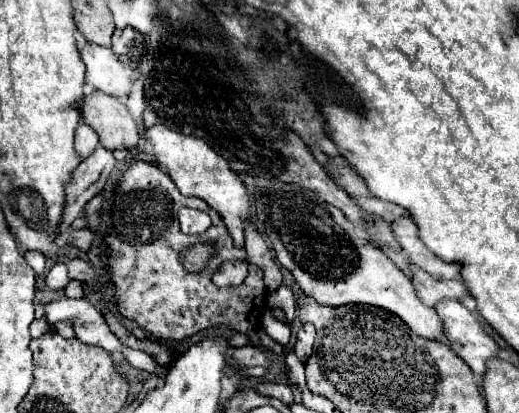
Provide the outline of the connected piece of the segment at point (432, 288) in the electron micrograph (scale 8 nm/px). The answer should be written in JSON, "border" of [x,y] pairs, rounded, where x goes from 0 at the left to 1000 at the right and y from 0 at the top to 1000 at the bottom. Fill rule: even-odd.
{"border":[[[792,642],[792,685],[800,695],[803,719],[827,743],[834,743],[846,724],[888,724],[892,714],[904,714],[888,676],[838,676],[800,642]]]}

